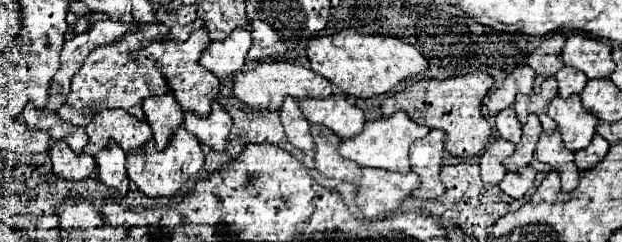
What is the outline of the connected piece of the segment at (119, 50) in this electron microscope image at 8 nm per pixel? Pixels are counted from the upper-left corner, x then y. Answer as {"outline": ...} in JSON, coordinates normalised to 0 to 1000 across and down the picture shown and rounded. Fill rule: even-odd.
{"outline":[[[223,99],[217,132],[204,132],[195,149],[195,165],[182,174],[178,190],[162,190],[159,207],[150,207],[133,273],[121,298],[117,331],[114,331],[114,388],[108,405],[108,421],[98,438],[98,455],[92,463],[92,479],[105,504],[124,512],[124,521],[137,521],[143,504],[143,488],[150,488],[153,471],[159,471],[162,455],[172,446],[198,446],[201,463],[207,463],[211,479],[230,496],[230,413],[240,397],[259,397],[272,380],[272,347],[265,331],[265,314],[259,306],[252,256],[246,240],[217,240],[211,248],[211,223],[236,198],[243,174],[262,174],[272,157],[294,157],[304,149],[299,124],[288,140],[288,103],[275,116],[265,99]],[[137,455],[146,455],[146,471],[137,471]]]}

